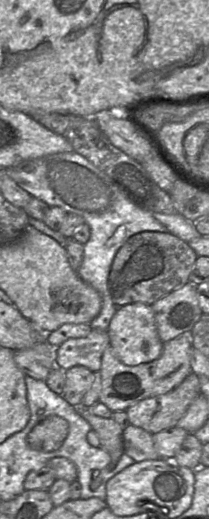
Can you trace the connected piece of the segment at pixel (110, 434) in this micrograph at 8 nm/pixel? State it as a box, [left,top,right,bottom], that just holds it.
[74,405,124,468]

